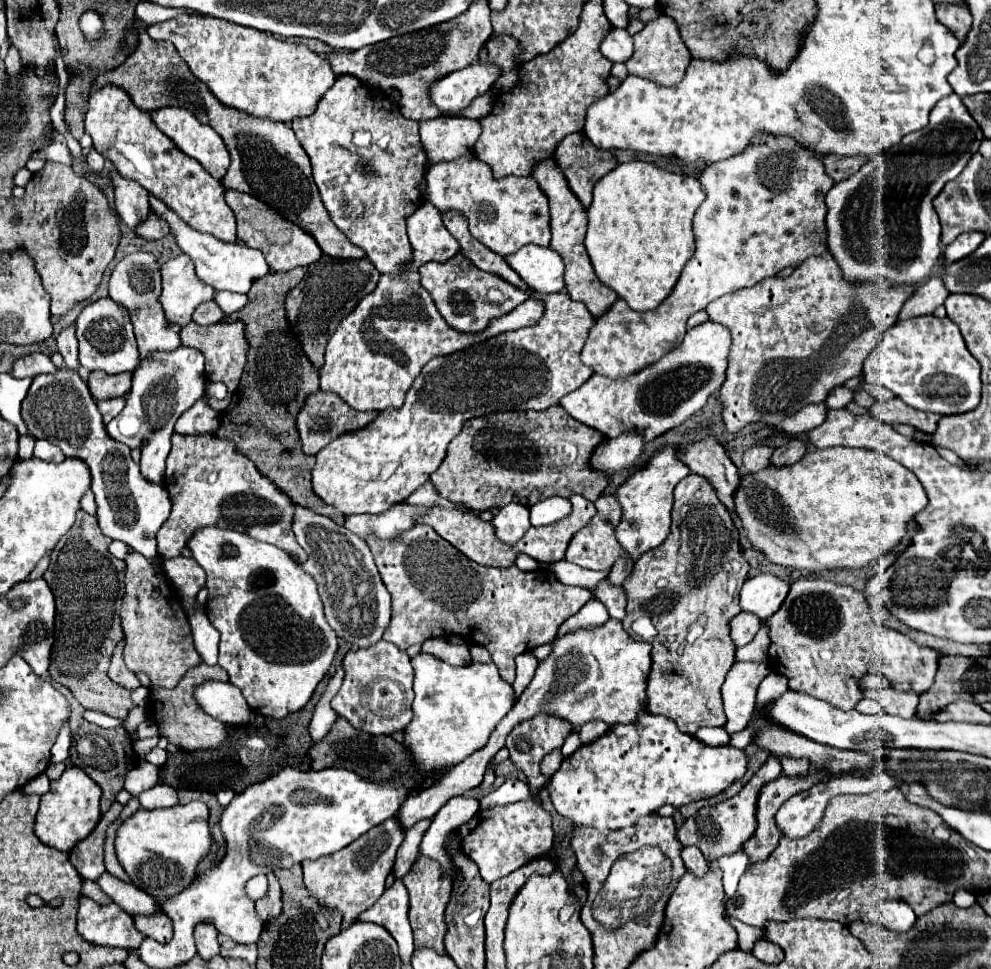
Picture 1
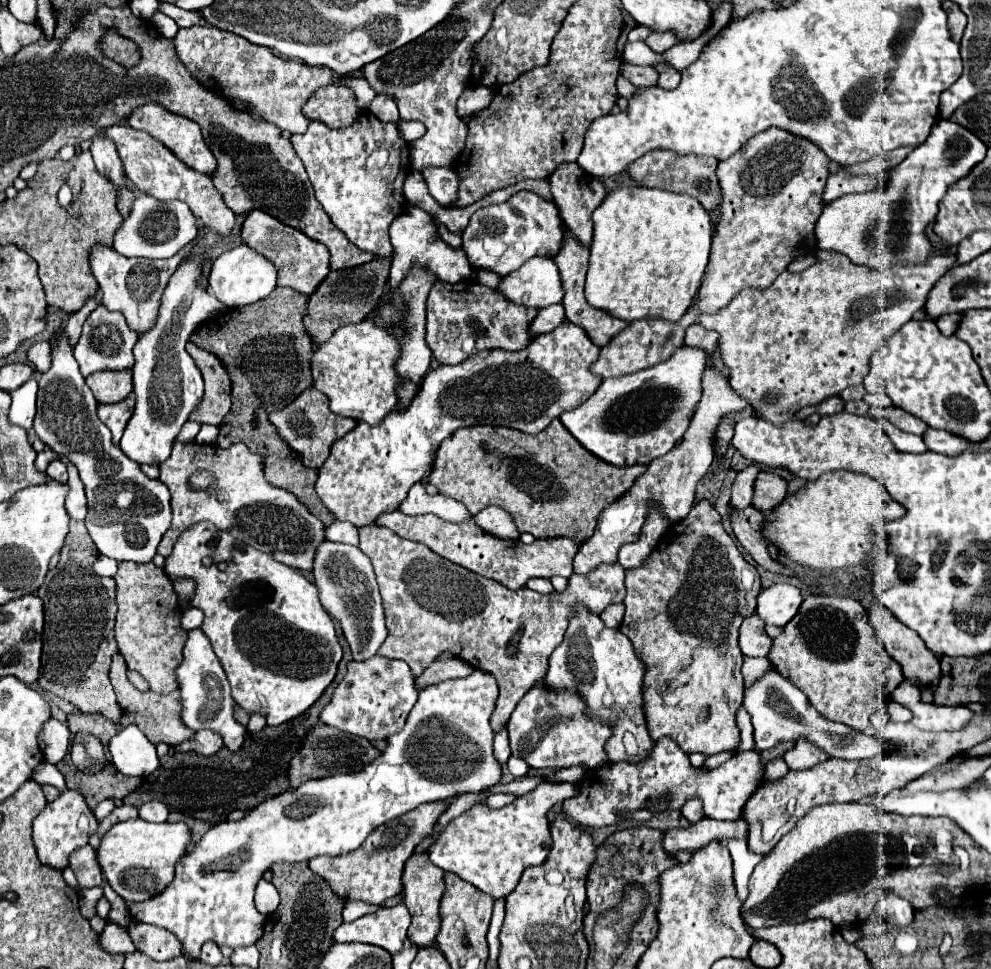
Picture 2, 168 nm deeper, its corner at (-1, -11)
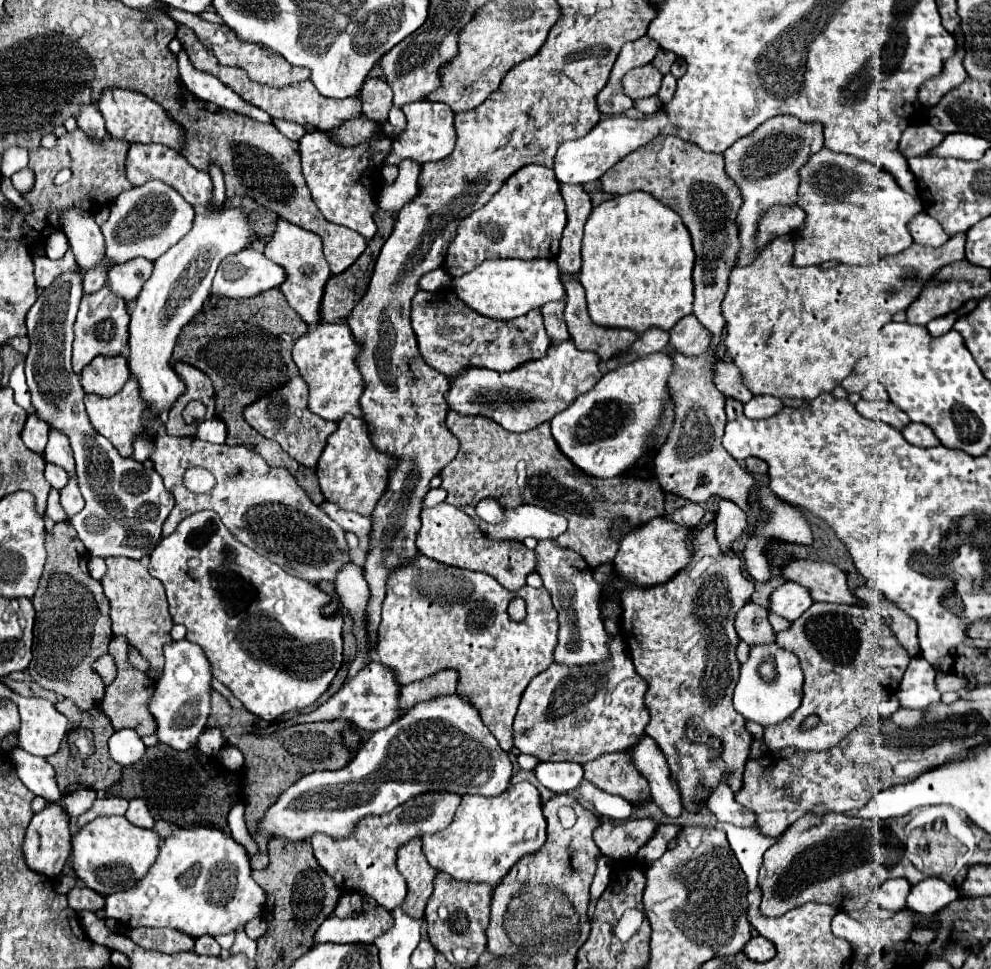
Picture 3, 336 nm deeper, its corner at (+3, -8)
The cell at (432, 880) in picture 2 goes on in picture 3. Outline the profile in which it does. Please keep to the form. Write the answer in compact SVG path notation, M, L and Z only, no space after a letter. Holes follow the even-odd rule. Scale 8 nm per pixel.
M415 837L397 851L397 869L407 879L407 897L401 907L407 915L417 919L423 917L425 903L433 891L433 879L437 875L437 869L427 863L421 845L421 839Z

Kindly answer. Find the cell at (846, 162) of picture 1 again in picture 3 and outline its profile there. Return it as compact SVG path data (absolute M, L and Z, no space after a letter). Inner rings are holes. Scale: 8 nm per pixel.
M913 123L903 131L899 149L901 153L909 157L917 155L929 155L929 149L935 149L943 141L943 133L937 133L929 123Z

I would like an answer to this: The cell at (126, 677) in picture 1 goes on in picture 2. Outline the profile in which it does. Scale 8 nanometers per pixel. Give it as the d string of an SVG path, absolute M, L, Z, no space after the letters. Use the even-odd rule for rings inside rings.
M115 654L113 656L113 662L111 662L111 670L109 670L109 678L111 678L111 684L115 688L115 694L117 694L117 702L121 704L123 708L123 720L121 720L121 726L129 726L129 724L137 724L141 728L141 732L149 738L149 742L153 744L159 744L159 742L165 742L169 746L175 746L175 744L181 744L181 742L187 742L193 738L193 730L191 728L185 728L185 724L181 724L181 698L179 698L179 690L171 692L169 696L159 696L155 692L139 692L125 676L125 660Z

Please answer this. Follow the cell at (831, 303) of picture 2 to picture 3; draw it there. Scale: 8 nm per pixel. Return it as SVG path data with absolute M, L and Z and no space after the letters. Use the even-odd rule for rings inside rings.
M957 233L957 235L949 237L949 241L945 245L941 245L941 247L937 247L937 249L913 243L901 255L885 257L885 259L873 263L873 265L835 265L835 267L823 271L819 267L793 267L791 259L793 259L793 241L791 241L789 235L783 235L783 237L777 237L771 245L767 245L763 249L763 253L757 255L757 261L753 261L753 265L735 267L731 271L729 289L727 289L725 299L723 299L723 317L727 321L727 327L725 327L725 331L727 331L727 335L725 335L725 349L735 359L735 365L741 369L745 385L749 387L749 391L753 395L773 395L773 397L779 397L779 399L781 397L797 397L797 399L807 399L809 401L809 399L815 399L823 391L833 391L837 385L841 385L841 381L847 375L853 373L853 365L865 355L869 339L873 335L877 335L881 331L881 327L893 319L895 313L905 311L917 299L917 293L921 293L921 283L923 281L929 281L929 277L935 275L941 267L965 259L965 233ZM909 273L917 273L917 285L907 285L907 275Z

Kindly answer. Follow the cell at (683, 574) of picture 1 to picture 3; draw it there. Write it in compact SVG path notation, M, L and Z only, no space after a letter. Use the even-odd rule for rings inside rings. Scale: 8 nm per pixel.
M713 523L697 533L693 545L697 545L697 553L691 565L667 583L649 589L623 591L621 629L637 673L649 683L645 705L651 713L651 721L645 733L655 739L667 757L671 775L679 783L683 807L689 813L699 813L699 807L705 805L709 793L721 783L721 779L727 779L727 785L733 789L733 793L741 791L743 771L749 759L749 745L753 743L753 737L745 727L747 721L733 709L731 703L731 695L739 677L739 661L735 657L739 637L735 633L733 621L737 611L751 597L753 581L743 577L741 561L733 551L721 553Z

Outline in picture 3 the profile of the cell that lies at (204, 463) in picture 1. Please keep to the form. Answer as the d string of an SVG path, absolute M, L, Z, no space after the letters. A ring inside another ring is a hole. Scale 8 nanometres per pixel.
M165 427L157 433L155 451L149 455L155 463L155 471L163 477L167 491L175 497L175 507L163 525L163 537L171 535L177 525L203 509L215 511L227 529L247 547L253 547L259 555L265 555L277 563L283 571L297 575L313 585L321 581L333 583L337 569L343 569L351 561L345 529L325 515L325 511L309 499L309 495L297 485L295 477L283 467L269 467L261 455L249 451L243 445L213 445L191 437L169 437ZM189 467L209 469L217 483L209 493L193 493L183 485L183 475Z

